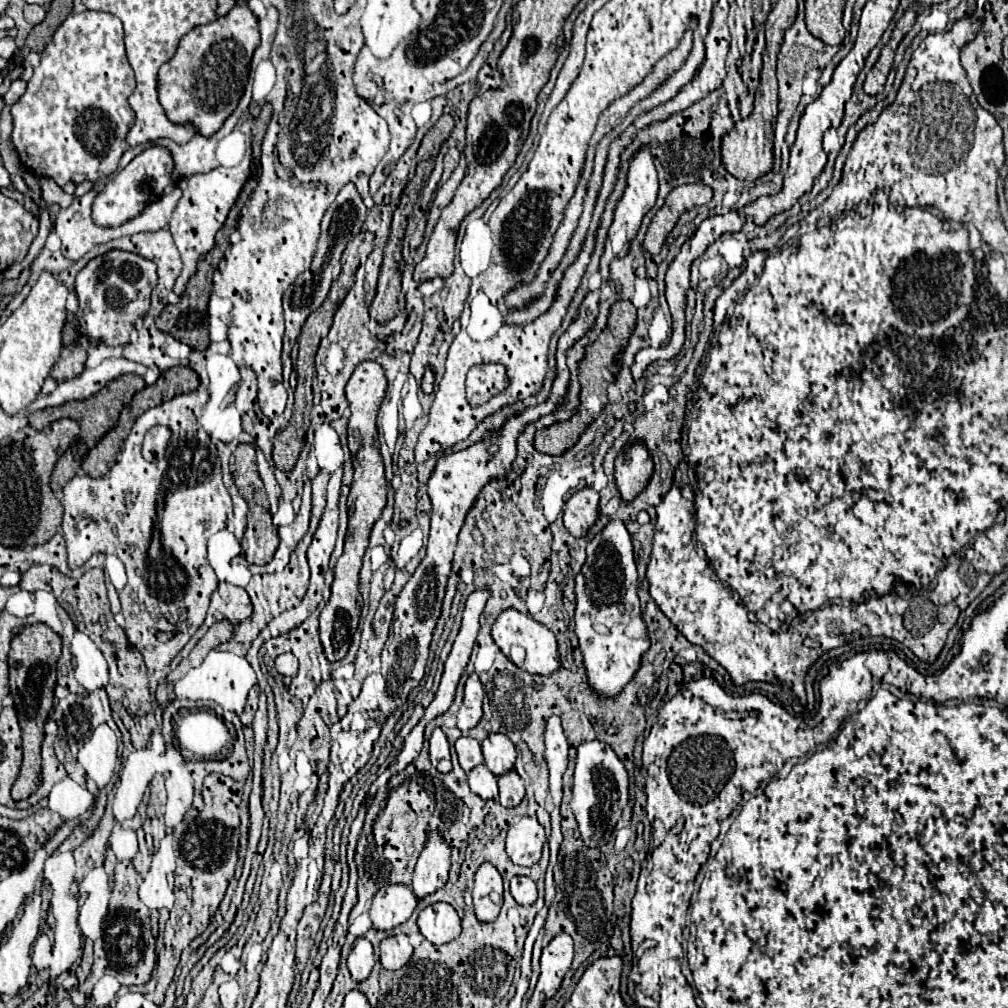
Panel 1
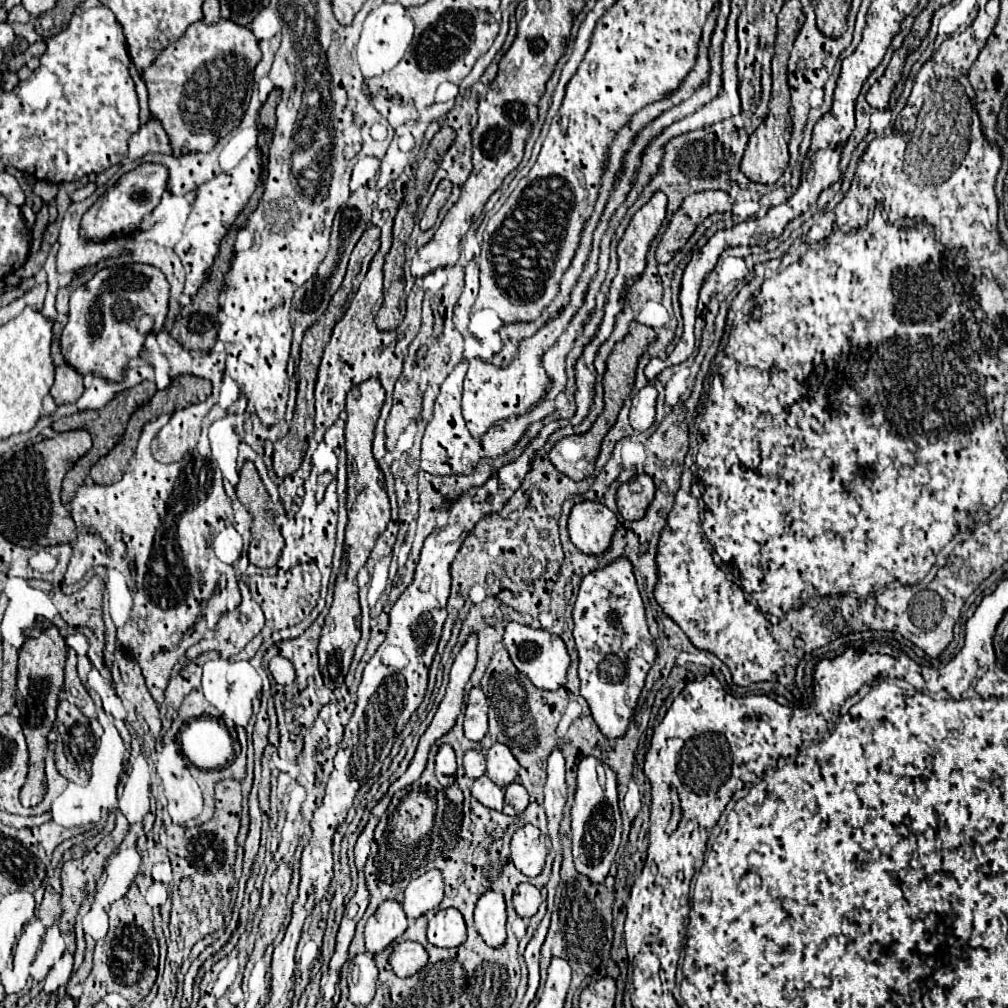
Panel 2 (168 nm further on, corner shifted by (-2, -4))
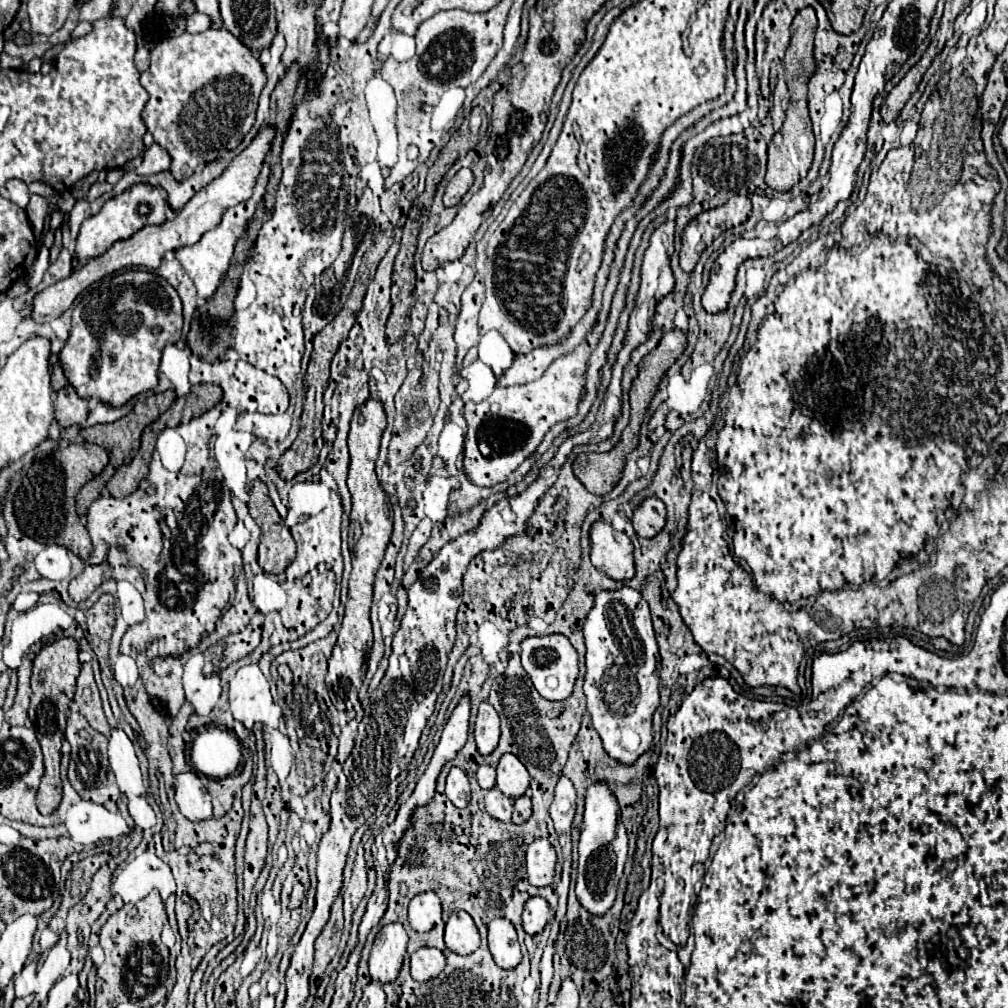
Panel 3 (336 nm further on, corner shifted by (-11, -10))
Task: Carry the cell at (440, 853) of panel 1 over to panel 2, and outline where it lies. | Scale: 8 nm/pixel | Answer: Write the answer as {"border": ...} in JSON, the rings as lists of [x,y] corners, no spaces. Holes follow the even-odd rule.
{"border":[[[429,870],[427,874],[409,882],[403,894],[403,910],[407,918],[419,918],[425,912],[439,906],[443,900],[443,878],[439,870]]]}

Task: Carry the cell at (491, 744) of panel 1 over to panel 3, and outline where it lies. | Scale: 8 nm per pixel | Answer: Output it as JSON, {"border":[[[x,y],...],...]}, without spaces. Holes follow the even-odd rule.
{"border":[[[504,754],[500,758],[496,772],[498,772],[496,786],[502,790],[504,796],[516,800],[526,792],[530,784],[530,774],[514,754]]]}

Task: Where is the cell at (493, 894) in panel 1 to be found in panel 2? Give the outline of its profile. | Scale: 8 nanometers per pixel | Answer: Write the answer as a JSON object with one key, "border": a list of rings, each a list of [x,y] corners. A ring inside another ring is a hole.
{"border":[[[489,890],[479,898],[475,906],[475,928],[489,946],[499,948],[505,944],[505,900],[499,892]]]}

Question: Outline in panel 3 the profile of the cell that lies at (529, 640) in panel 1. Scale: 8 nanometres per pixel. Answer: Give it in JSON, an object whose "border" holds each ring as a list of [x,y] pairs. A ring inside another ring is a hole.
{"border":[[[562,634],[534,636],[534,638],[524,638],[520,648],[522,648],[520,650],[522,666],[528,672],[538,694],[546,700],[566,700],[572,694],[574,682],[578,678],[578,652],[570,644],[570,640]]]}

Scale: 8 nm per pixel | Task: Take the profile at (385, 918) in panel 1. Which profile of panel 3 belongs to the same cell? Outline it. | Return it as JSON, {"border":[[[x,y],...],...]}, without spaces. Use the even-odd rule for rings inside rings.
{"border":[[[400,922],[380,928],[370,950],[370,976],[378,982],[392,982],[402,966],[406,954],[408,934]]]}

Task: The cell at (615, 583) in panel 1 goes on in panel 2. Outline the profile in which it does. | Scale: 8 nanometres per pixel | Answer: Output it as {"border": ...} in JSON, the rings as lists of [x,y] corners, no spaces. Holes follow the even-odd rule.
{"border":[[[617,560],[605,566],[603,570],[595,570],[583,578],[577,594],[577,602],[573,606],[573,622],[575,622],[573,636],[579,652],[579,682],[581,682],[579,692],[587,700],[591,716],[599,726],[599,730],[607,738],[621,738],[629,728],[629,722],[637,708],[639,694],[645,684],[645,676],[657,654],[655,644],[651,640],[653,636],[645,622],[645,606],[629,560]]]}

